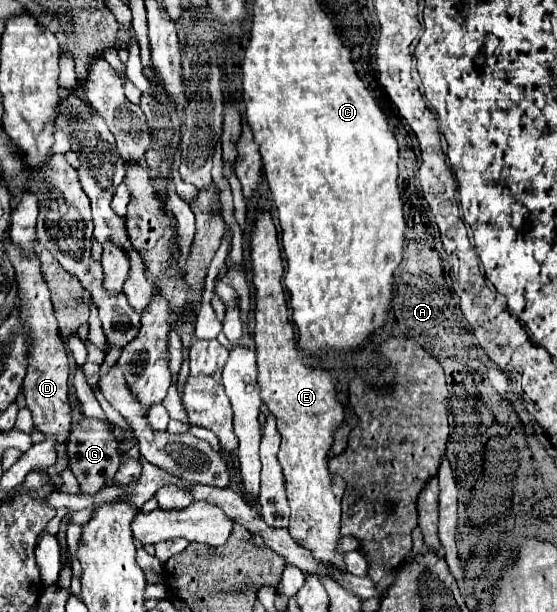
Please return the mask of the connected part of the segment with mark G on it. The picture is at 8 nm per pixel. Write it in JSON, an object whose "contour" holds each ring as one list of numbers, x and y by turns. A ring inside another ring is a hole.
{"contour":[[82,418,78,422,78,426,74,426,70,432,68,456,70,456,70,468,72,468,78,484,80,484,80,490,90,492,90,494,102,490,120,466,118,440,114,436,110,422,100,420,100,418]]}

